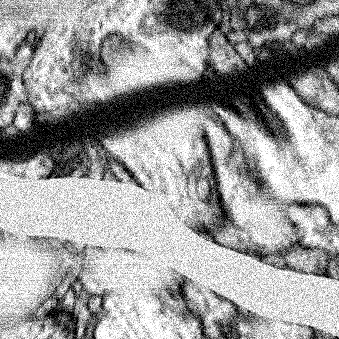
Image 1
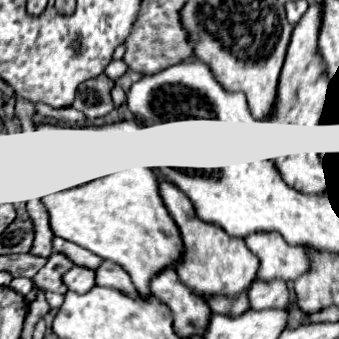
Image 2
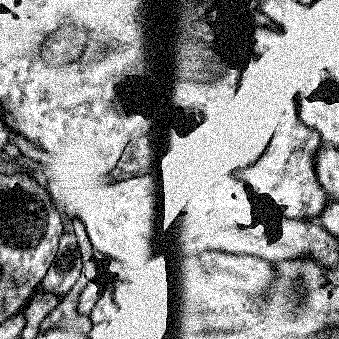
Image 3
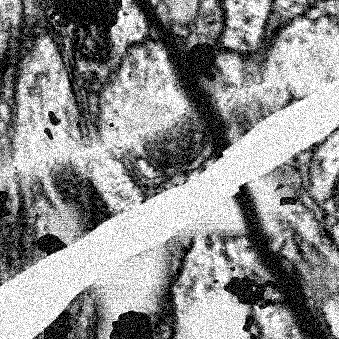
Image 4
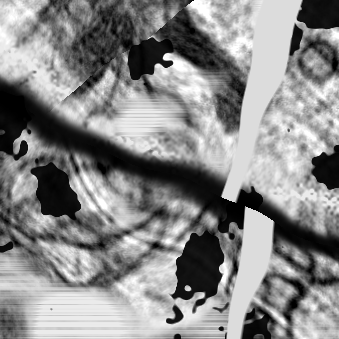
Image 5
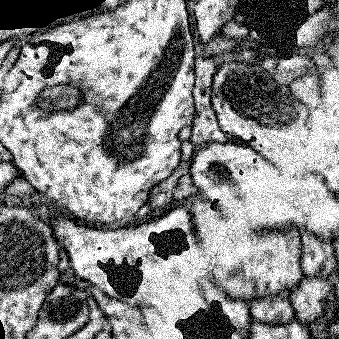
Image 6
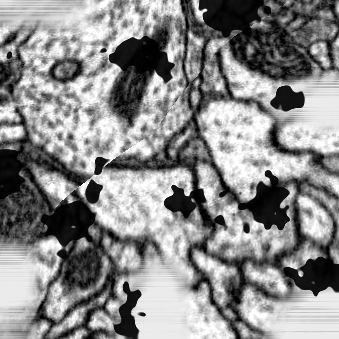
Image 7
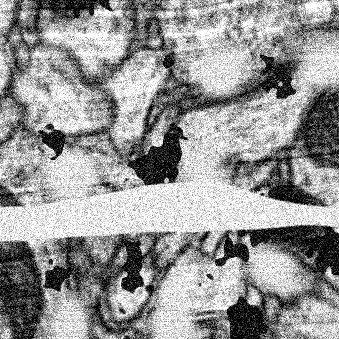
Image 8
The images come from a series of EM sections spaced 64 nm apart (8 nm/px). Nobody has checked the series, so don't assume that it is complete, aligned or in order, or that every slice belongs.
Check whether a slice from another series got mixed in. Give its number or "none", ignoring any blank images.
4

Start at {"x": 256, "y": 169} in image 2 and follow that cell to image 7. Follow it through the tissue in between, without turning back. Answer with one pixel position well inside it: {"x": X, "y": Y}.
{"x": 240, "y": 134}

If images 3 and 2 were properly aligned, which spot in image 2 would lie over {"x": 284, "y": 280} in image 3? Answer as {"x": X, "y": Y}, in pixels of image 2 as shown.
{"x": 291, "y": 255}

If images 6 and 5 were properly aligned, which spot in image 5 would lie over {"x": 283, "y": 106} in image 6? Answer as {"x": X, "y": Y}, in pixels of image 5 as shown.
{"x": 85, "y": 51}

